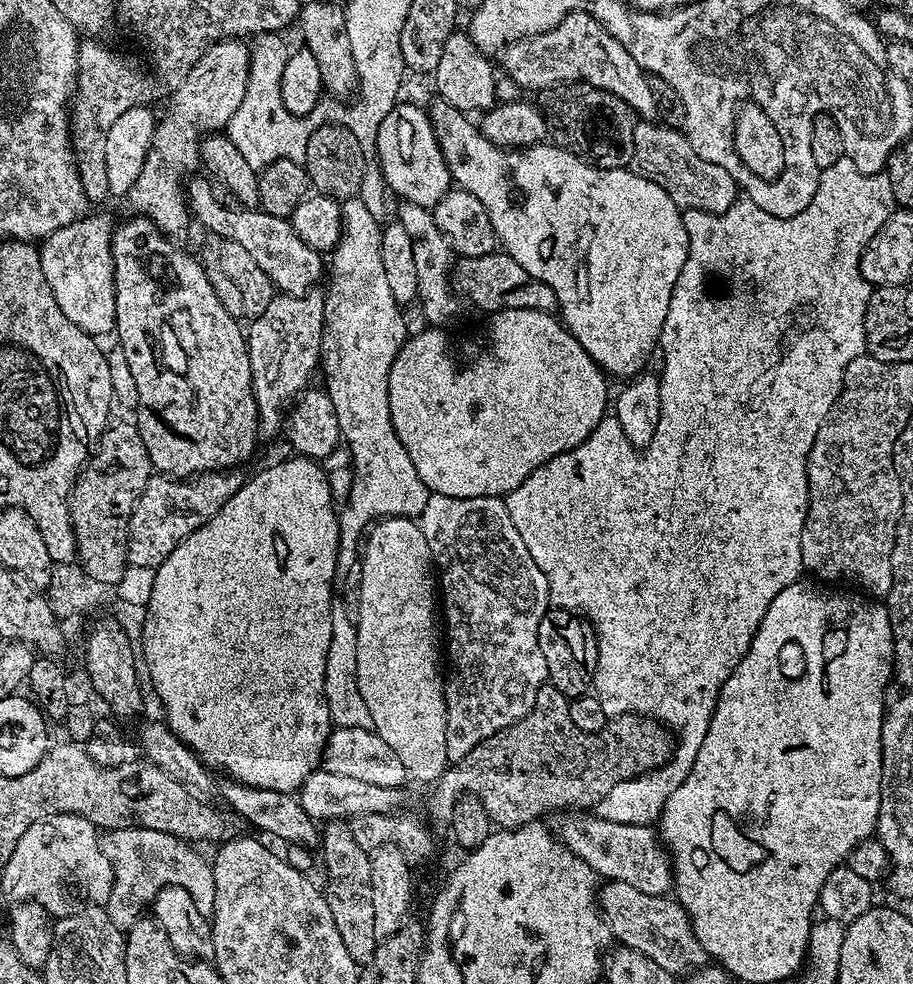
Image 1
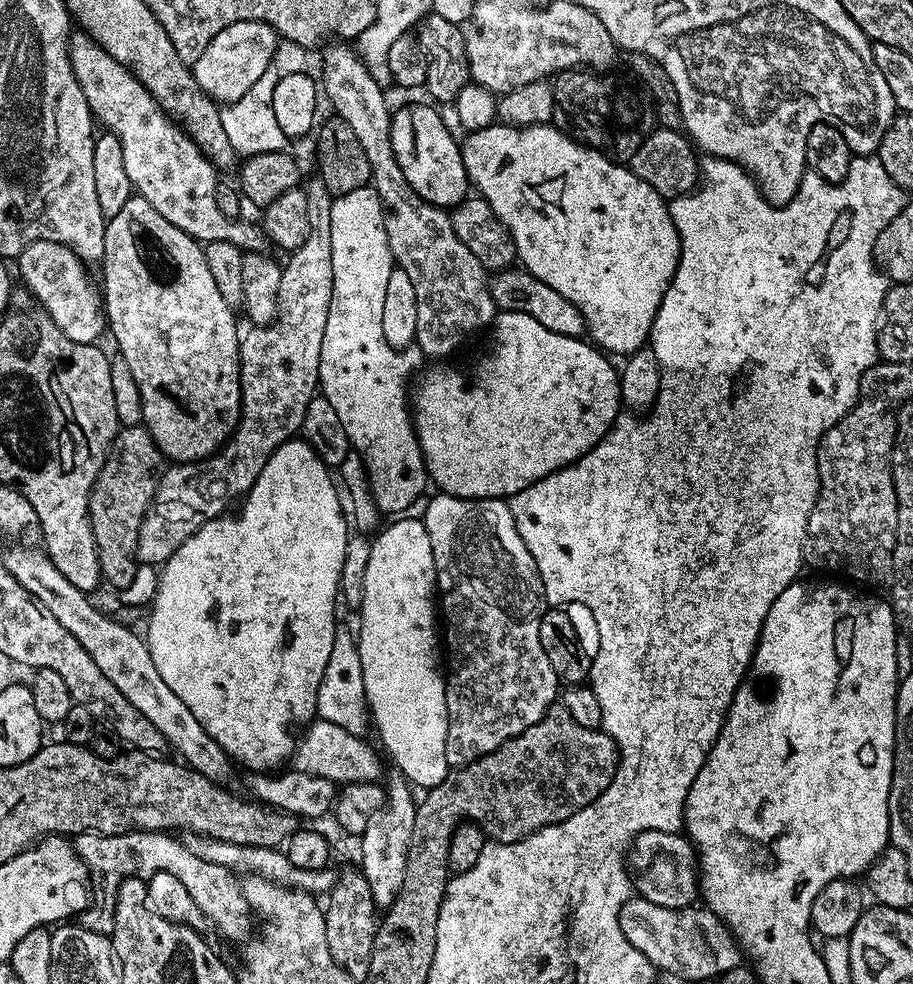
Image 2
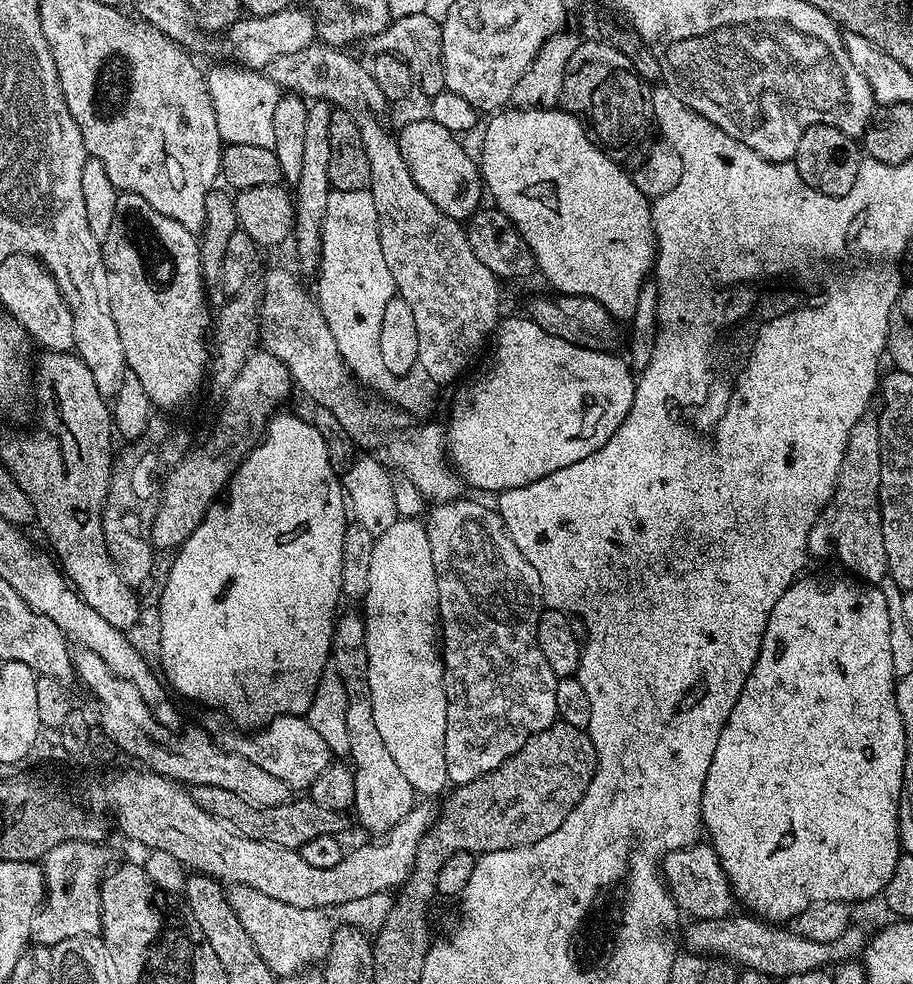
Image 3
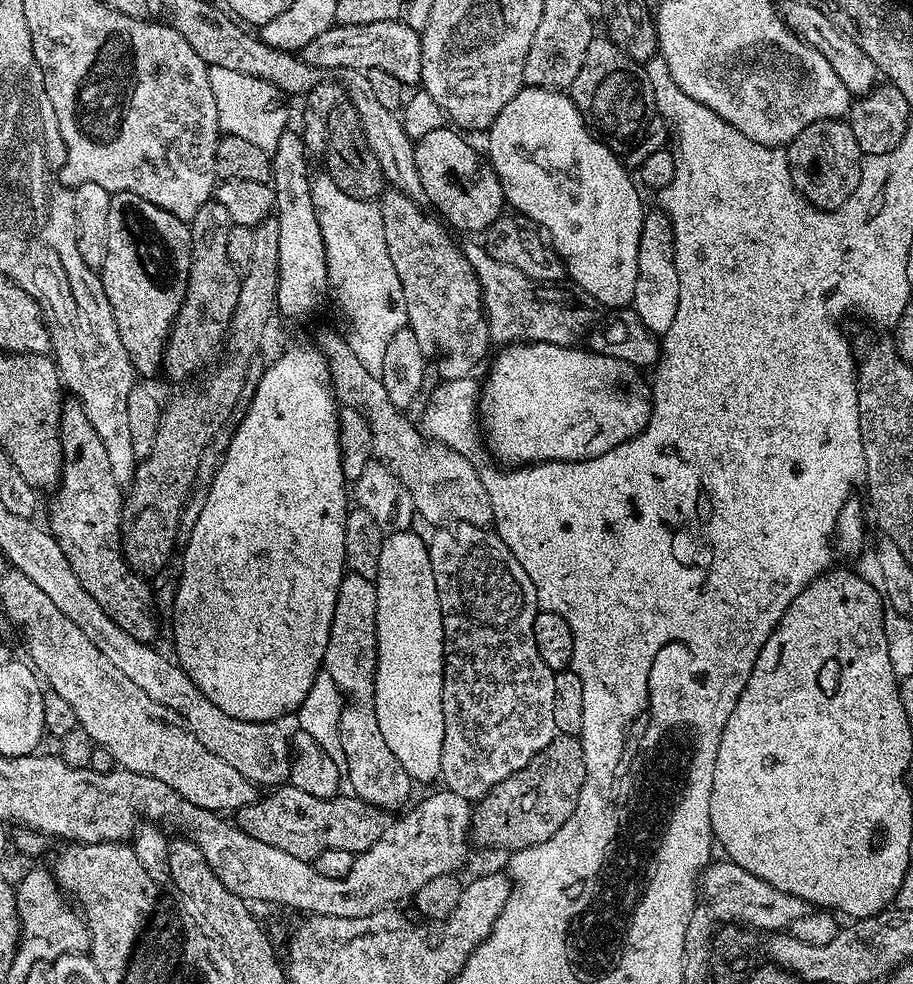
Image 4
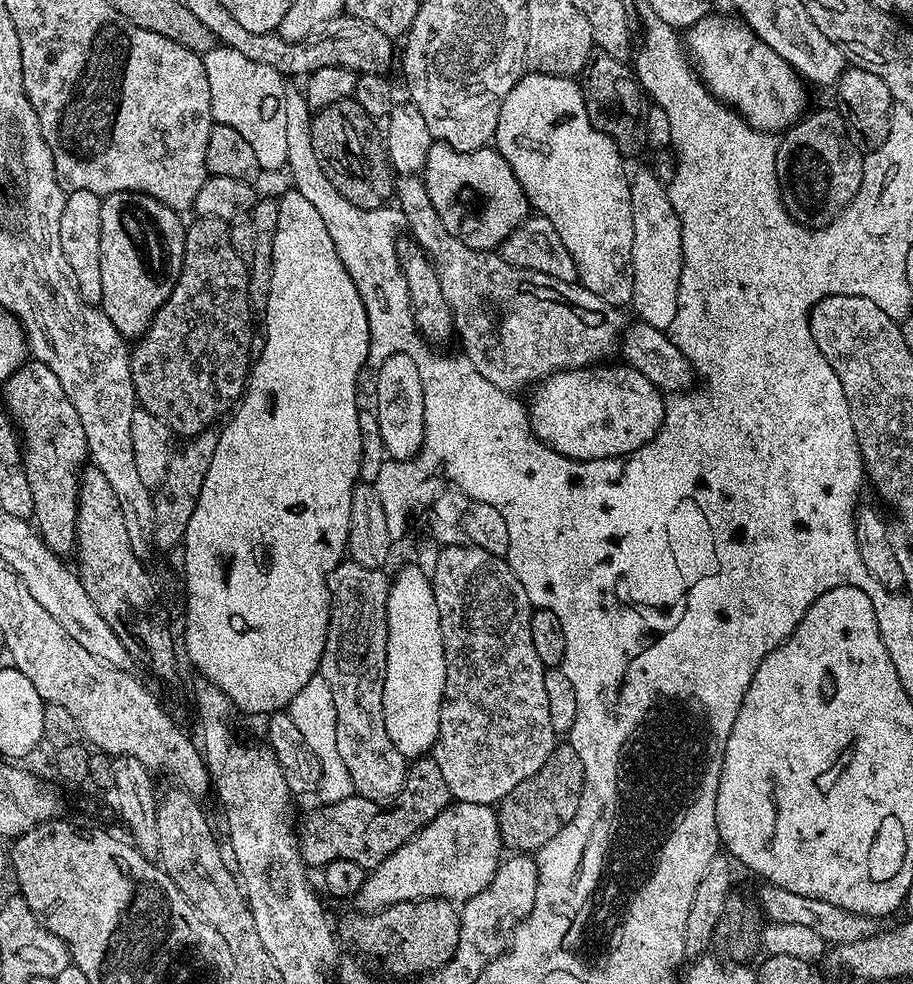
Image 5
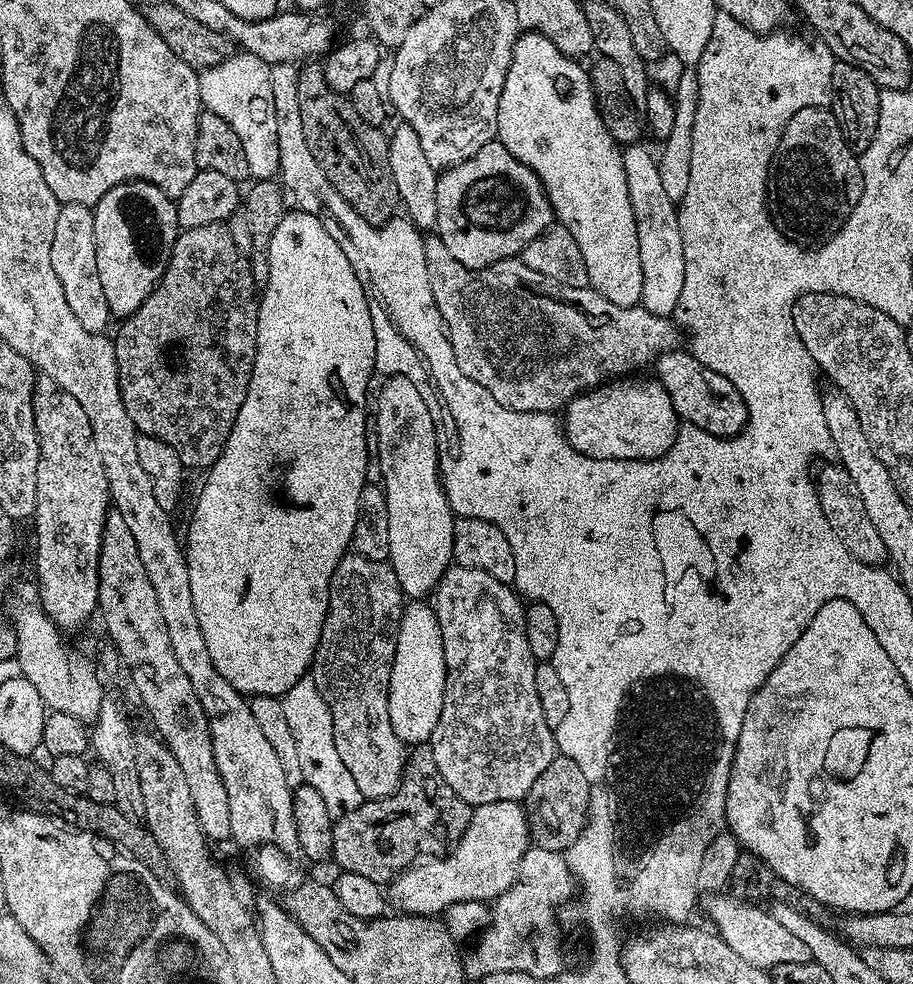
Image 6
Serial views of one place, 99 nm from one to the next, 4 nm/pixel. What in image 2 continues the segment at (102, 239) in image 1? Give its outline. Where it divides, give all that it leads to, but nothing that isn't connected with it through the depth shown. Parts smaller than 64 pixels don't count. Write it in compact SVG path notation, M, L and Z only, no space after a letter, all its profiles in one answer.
M39 240L30 242L19 254L20 276L23 287L35 296L36 301L50 314L54 326L74 342L90 344L99 341L100 331L106 328L102 296L88 281L85 261L66 244Z

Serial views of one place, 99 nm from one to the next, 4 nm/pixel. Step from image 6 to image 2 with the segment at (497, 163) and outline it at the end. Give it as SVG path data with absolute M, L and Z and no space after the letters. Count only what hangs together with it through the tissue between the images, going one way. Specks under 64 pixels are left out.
M404 104L392 112L390 146L394 146L394 158L412 189L436 208L451 210L469 195L468 171L462 162L458 140L431 108L433 105L428 104Z

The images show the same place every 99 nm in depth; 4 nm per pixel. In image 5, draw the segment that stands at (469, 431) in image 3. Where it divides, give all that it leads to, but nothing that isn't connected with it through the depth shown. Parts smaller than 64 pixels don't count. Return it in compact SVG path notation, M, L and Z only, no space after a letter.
M623 362L612 364L609 368L599 368L589 366L556 373L537 383L531 393L533 396L532 404L530 400L530 419L534 435L549 448L571 460L628 456L651 442L664 425L665 397L659 388L652 385L650 378L646 378L646 374L638 374L638 370Z

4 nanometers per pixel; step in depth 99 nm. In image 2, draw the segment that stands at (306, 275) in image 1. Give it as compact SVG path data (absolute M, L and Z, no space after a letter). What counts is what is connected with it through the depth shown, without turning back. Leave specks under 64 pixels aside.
M76 30L68 37L68 57L74 70L74 78L78 78L78 86L86 96L93 117L105 124L107 131L120 137L122 146L122 166L126 166L126 178L130 178L135 195L146 198L166 222L174 222L178 230L190 234L201 242L221 240L238 246L244 252L264 252L266 233L259 223L247 224L244 218L233 218L218 210L218 202L214 202L216 185L218 183L217 169L205 157L204 152L193 142L188 133L173 117L168 116L158 106L152 92L138 82L138 78L122 62L110 58L106 50L99 48L95 41L82 30Z

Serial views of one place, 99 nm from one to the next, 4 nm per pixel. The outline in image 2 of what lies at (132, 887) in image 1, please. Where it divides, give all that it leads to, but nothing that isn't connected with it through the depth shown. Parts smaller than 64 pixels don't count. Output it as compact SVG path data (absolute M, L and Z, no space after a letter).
M82 832L75 837L76 855L88 867L90 880L94 885L94 891L90 896L90 907L83 917L85 920L82 920L83 927L95 932L111 933L114 910L116 909L116 889L119 888L120 883L127 880L129 876L147 878L156 872L169 872L174 874L174 878L178 878L178 882L182 882L182 886L186 886L186 890L190 890L190 898L194 898L194 902L198 902L198 910L202 910L207 921L210 924L213 923L226 939L240 940L239 942L247 941L254 932L254 924L252 928L254 913L252 907L246 902L237 873L226 866L218 866L218 862L206 862L206 858L198 858L198 854L191 852L187 843L175 840L172 836L175 835L168 832L127 832L117 836L101 836L99 832Z

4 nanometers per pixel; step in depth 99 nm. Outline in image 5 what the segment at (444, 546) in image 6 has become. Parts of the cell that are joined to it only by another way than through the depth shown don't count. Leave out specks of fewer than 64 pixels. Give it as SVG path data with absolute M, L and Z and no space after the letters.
M410 358L400 360L406 362L406 368L400 364L392 370L383 366L380 381L374 385L376 404L374 411L381 430L384 451L393 461L403 462L413 459L424 444L424 387L422 378L418 378L418 366Z

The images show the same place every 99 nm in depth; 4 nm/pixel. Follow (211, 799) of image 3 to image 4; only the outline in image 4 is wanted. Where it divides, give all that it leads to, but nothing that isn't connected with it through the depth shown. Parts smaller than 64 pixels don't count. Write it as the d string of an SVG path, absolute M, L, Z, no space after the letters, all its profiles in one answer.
M291 782L273 787L269 796L261 795L252 804L236 809L234 823L250 838L286 850L294 858L309 862L318 858L322 850L350 850L354 854L368 852L389 830L389 813L383 808L367 804L351 794L337 794L330 798L314 798L306 790L298 790Z

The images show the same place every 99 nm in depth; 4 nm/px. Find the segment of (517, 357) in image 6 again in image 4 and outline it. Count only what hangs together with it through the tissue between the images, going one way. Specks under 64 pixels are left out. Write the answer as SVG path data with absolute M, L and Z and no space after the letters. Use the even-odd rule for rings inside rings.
M349 68L343 69L342 87L346 93L347 103L354 106L358 118L362 122L362 130L366 134L366 142L370 142L370 150L374 150L374 158L378 158L378 166L382 166L385 181L395 191L406 194L412 200L424 200L422 178L418 178L418 166L414 162L414 140L408 136L403 128L401 117L396 112L386 110L371 88L367 75L363 71L355 72ZM465 243L462 251L480 283L480 301L484 304L484 319L488 322L488 339L493 345L509 346L527 342L557 344L567 348L579 345L587 337L594 316L579 295L567 296L560 286L531 280L522 274L522 270L514 270L514 266L506 266L506 262L490 258L479 243Z

